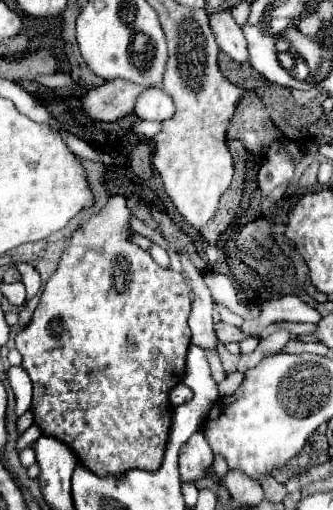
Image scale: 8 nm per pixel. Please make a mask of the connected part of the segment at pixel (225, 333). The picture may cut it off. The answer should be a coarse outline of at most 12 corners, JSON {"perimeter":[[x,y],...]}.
{"perimeter":[[216,323],[214,331],[222,343],[242,343],[256,333],[244,333],[240,327]]}

